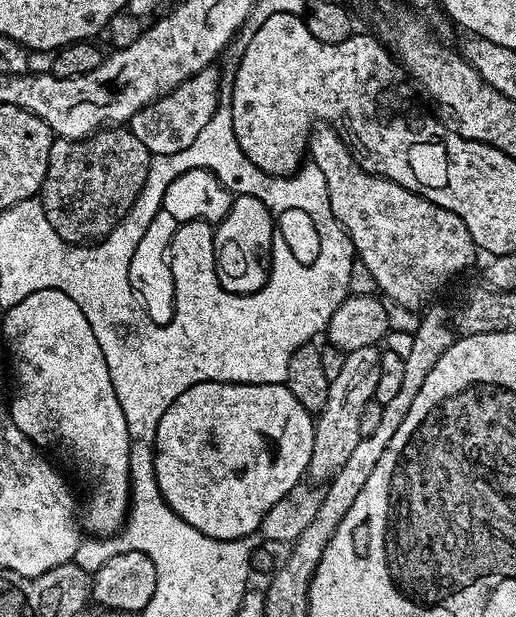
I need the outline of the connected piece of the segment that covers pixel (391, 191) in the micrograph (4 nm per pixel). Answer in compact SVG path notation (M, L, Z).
M316 126L311 129L306 140L306 152L311 163L322 170L322 178L326 178L326 190L330 198L330 210L334 210L334 218L346 230L352 243L355 259L374 274L377 289L389 301L393 300L400 308L420 308L451 276L456 276L475 256L478 256L476 244L470 238L470 230L466 230L466 222L458 218L450 210L422 198L417 192L406 190L384 176L370 174L352 155L339 131L332 126Z

